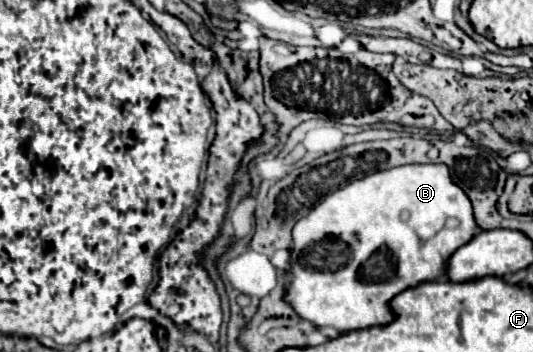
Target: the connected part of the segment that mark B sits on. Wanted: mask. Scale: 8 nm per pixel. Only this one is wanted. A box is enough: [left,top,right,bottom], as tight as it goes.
[286,164,478,332]

